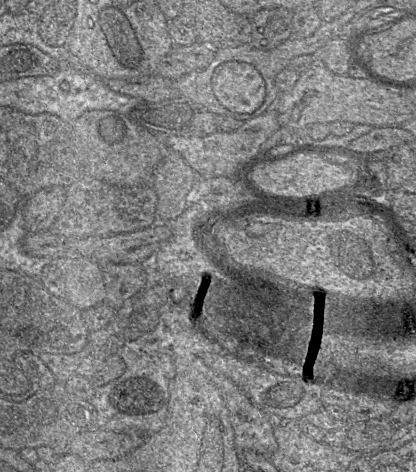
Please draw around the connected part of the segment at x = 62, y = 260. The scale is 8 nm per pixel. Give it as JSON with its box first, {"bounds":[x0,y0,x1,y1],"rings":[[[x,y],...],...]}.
{"bounds":[40,257,105,311],"rings":[[[59,257],[44,266],[40,278],[54,296],[81,311],[105,301],[101,266],[84,257]]]}

